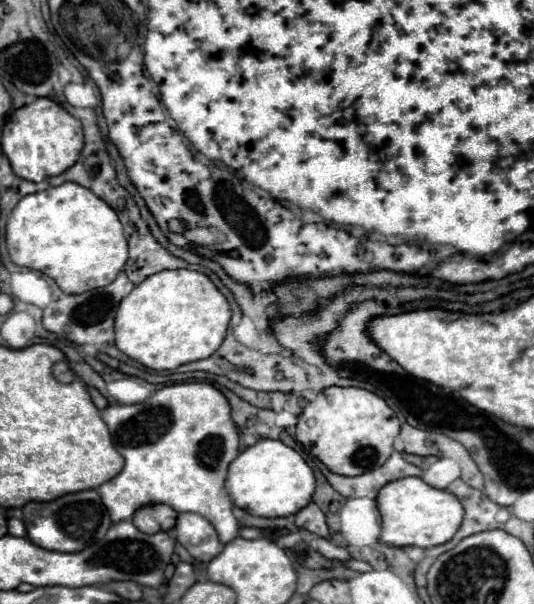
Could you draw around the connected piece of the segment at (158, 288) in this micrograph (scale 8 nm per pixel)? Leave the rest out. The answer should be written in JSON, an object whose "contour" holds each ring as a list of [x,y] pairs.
{"contour":[[[192,269],[158,271],[148,279],[144,279],[140,285],[136,285],[132,293],[120,301],[118,313],[116,313],[116,327],[114,327],[116,347],[122,353],[126,353],[130,359],[142,363],[148,369],[172,371],[184,363],[210,357],[222,345],[230,317],[232,313],[230,313],[228,299],[218,291],[218,287],[210,281],[208,275]]]}

